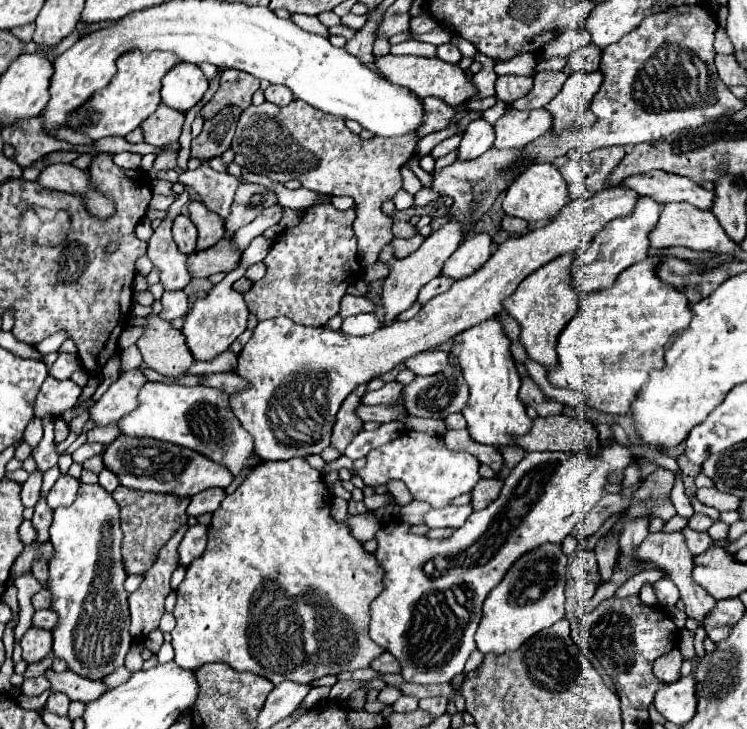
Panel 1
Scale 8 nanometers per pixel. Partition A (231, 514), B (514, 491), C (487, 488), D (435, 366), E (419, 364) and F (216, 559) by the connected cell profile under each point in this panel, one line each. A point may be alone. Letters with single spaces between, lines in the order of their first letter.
A F
B
C
D E

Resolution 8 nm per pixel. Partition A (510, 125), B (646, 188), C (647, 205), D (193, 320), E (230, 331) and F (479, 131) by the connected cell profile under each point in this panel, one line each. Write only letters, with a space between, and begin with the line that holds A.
A
B
C
D E
F

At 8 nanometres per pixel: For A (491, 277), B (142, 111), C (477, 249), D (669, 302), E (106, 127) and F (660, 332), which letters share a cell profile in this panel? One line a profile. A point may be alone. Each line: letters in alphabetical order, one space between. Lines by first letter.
A
B E
C
D F

